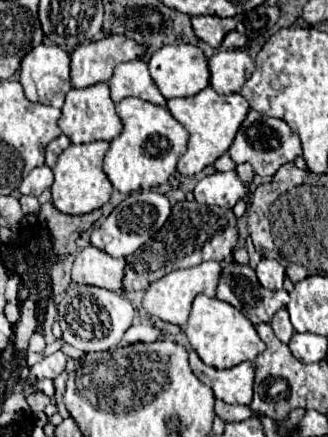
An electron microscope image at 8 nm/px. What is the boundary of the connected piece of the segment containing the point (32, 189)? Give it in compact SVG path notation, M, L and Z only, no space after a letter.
M36 167L30 171L28 177L24 177L22 185L20 185L20 193L22 195L34 195L34 197L40 197L42 191L46 191L48 187L52 187L52 171L50 167Z

